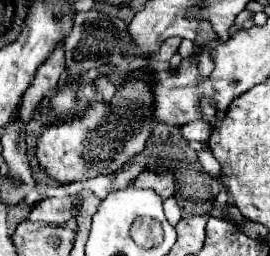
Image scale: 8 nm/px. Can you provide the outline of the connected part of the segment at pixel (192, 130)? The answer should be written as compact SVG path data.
M197 120L197 122L189 122L185 126L179 128L181 130L181 136L185 140L199 140L199 142L205 142L209 138L209 128L207 124L203 124L203 120Z

